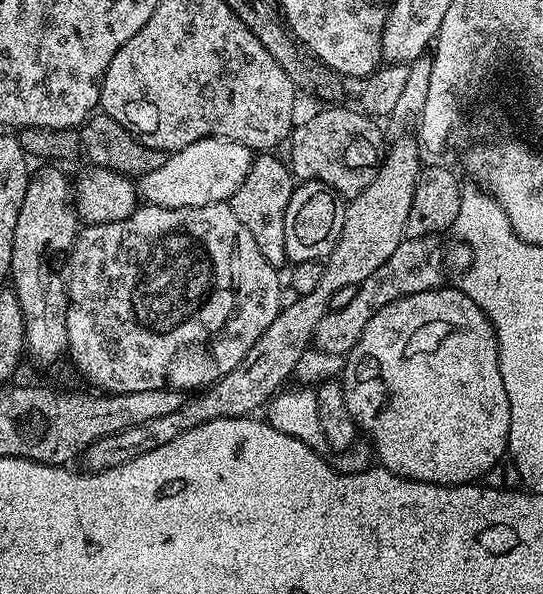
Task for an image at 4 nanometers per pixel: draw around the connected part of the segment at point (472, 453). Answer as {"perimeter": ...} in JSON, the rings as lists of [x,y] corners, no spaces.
{"perimeter":[[[460,288],[446,290],[425,290],[397,298],[376,312],[376,316],[368,322],[368,328],[356,340],[356,344],[345,355],[346,371],[340,374],[340,381],[346,393],[348,412],[352,412],[352,420],[357,424],[359,431],[372,443],[376,458],[385,469],[401,478],[411,478],[417,482],[431,482],[437,486],[465,486],[477,483],[490,469],[497,467],[507,457],[510,441],[510,409],[508,408],[508,392],[504,392],[504,380],[500,376],[498,367],[498,341],[494,335],[494,325],[489,316],[483,312]]]}

